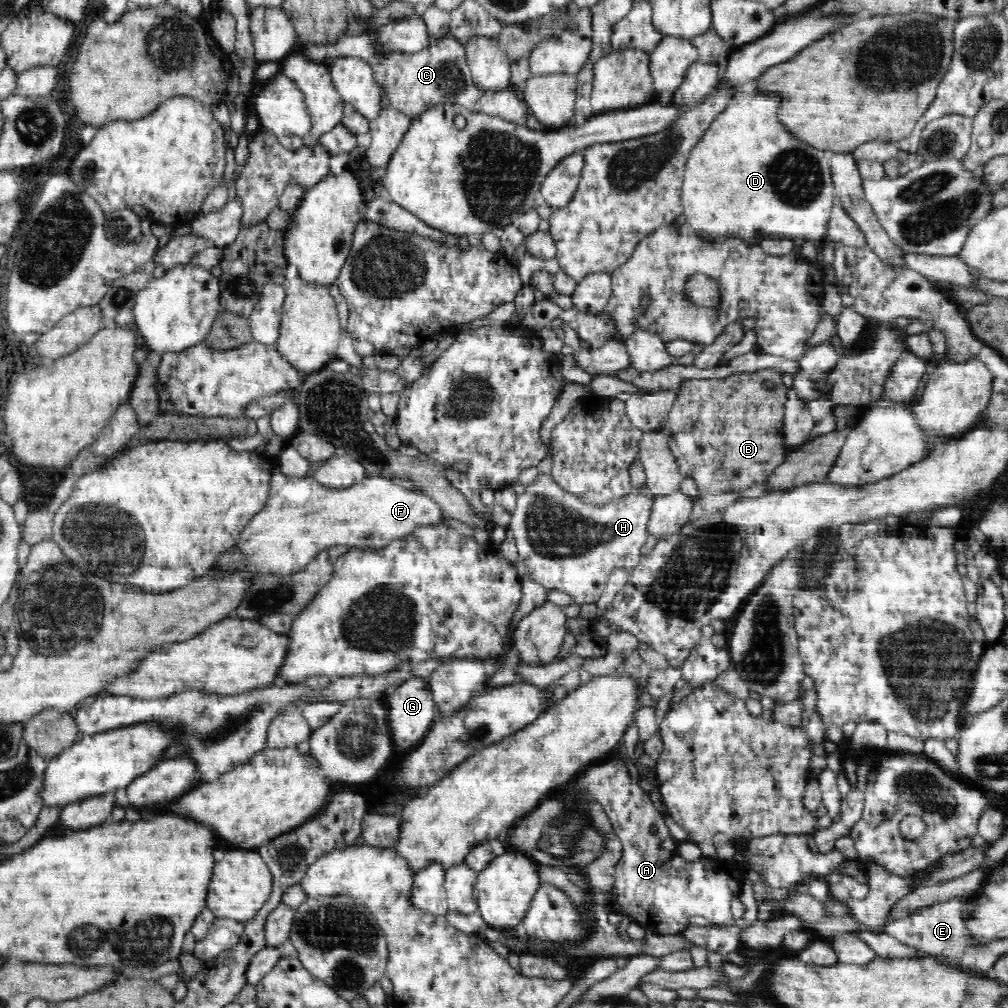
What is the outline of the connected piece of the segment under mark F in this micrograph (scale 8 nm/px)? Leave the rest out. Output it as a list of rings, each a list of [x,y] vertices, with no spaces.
[[[276,471],[271,485],[271,499],[269,500],[267,506],[264,507],[263,510],[251,520],[251,523],[247,526],[246,531],[243,532],[243,538],[239,540],[240,548],[243,548],[243,552],[248,552],[252,557],[254,557],[255,568],[258,568],[258,571],[262,572],[264,575],[278,574],[286,576],[286,574],[299,571],[300,569],[304,568],[304,566],[308,564],[309,561],[312,560],[313,556],[318,554],[320,550],[323,548],[329,548],[333,545],[349,545],[354,549],[378,549],[388,546],[388,543],[392,542],[392,540],[401,540],[401,538],[408,536],[408,534],[418,527],[446,527],[446,529],[452,529],[446,526],[447,516],[445,516],[445,512],[442,510],[442,507],[435,500],[432,500],[432,497],[429,497],[427,494],[424,494],[423,492],[420,492],[412,487],[404,485],[403,483],[398,483],[395,480],[388,480],[382,477],[366,476],[362,482],[359,482],[352,487],[337,489],[324,486],[319,480],[316,480],[315,477],[289,477],[281,471]]]

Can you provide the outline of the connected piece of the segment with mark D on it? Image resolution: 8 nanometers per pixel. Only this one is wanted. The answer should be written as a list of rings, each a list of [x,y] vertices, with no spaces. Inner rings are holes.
[[[752,85],[743,90],[735,90],[724,106],[724,110],[714,117],[709,124],[708,130],[700,137],[697,145],[691,150],[685,168],[684,180],[684,215],[687,222],[695,225],[696,228],[703,230],[708,237],[740,237],[759,245],[762,239],[770,238],[772,235],[782,235],[782,238],[793,241],[795,237],[800,237],[804,241],[822,242],[827,237],[832,221],[832,213],[837,205],[835,187],[831,180],[830,158],[833,154],[831,150],[818,150],[804,140],[796,138],[786,124],[782,124],[778,112],[782,106],[782,96],[780,92],[762,92],[758,86]]]

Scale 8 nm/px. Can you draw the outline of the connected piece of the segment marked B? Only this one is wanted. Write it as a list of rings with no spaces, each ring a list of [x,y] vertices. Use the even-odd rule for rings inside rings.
[[[764,368],[756,370],[754,372],[740,372],[733,373],[730,376],[724,377],[696,377],[686,376],[682,380],[676,382],[676,389],[674,389],[676,395],[676,404],[670,409],[667,414],[663,426],[660,430],[668,437],[669,447],[674,454],[674,457],[679,462],[682,478],[692,478],[696,488],[698,489],[699,496],[706,496],[706,494],[726,494],[726,492],[740,492],[740,490],[746,490],[754,486],[754,484],[762,484],[766,481],[766,478],[770,476],[770,472],[777,466],[780,466],[787,458],[785,451],[785,408],[788,400],[788,381],[787,377],[784,377],[778,369]],[[765,379],[771,379],[774,386],[771,389],[767,389],[762,386],[762,382]]]

